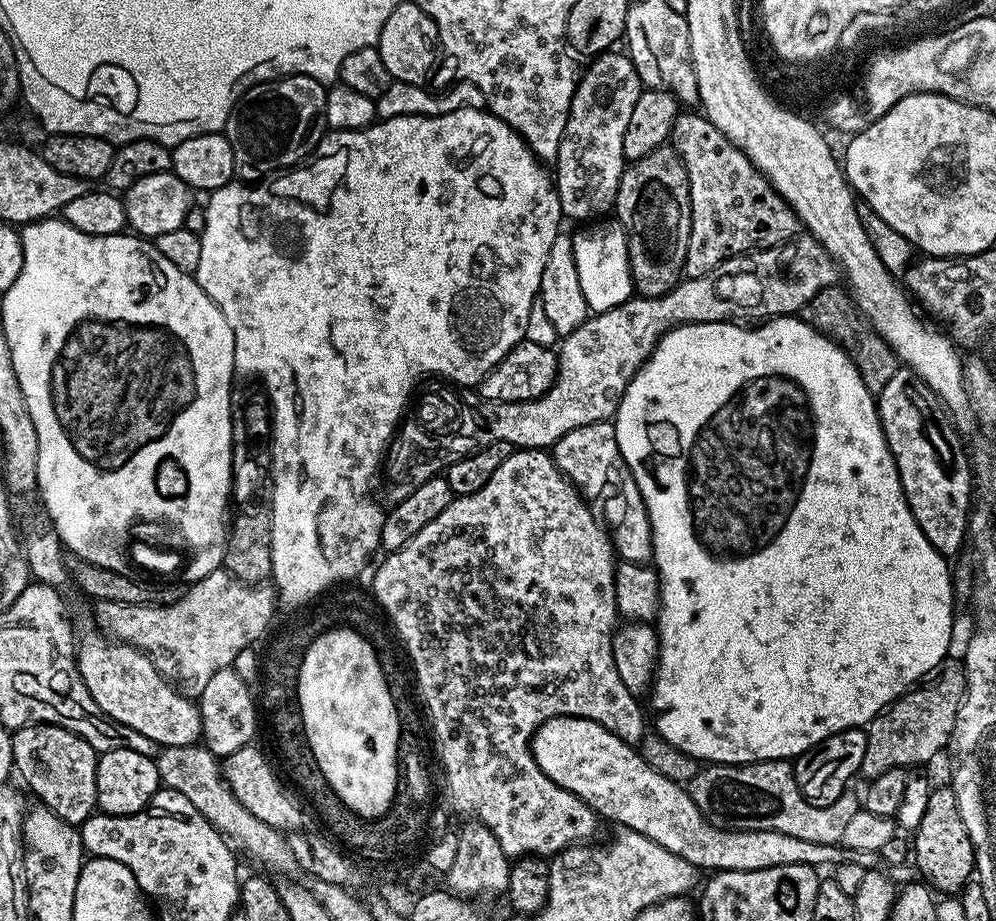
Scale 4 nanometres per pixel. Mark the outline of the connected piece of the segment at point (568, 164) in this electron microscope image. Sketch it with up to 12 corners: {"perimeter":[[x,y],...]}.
{"perimeter":[[627,53],[579,77],[554,166],[565,219],[609,213],[644,91]]}

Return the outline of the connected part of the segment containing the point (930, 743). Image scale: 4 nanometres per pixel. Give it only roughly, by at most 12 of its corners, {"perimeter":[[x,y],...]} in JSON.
{"perimeter":[[959,659],[866,726],[865,781],[928,764],[952,743]]}

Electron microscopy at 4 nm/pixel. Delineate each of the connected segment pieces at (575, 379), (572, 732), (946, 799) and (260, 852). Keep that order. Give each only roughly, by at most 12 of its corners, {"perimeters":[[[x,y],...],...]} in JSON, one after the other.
{"perimeters":[[[813,236],[589,315],[536,400],[471,403],[474,446],[551,449],[612,420],[677,324],[803,310],[838,269]],[[592,719],[532,753],[597,817],[700,870],[872,870],[879,853],[716,828],[683,785]],[[951,786],[933,787],[914,833],[914,863],[937,893],[976,871]],[[196,744],[161,747],[161,785],[186,794],[269,873],[297,867],[285,833],[254,818]]]}

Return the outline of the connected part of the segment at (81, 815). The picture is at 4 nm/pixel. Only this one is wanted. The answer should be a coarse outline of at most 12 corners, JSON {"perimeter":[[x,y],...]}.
{"perimeter":[[53,724],[12,732],[12,767],[58,818],[97,811],[98,753]]}

